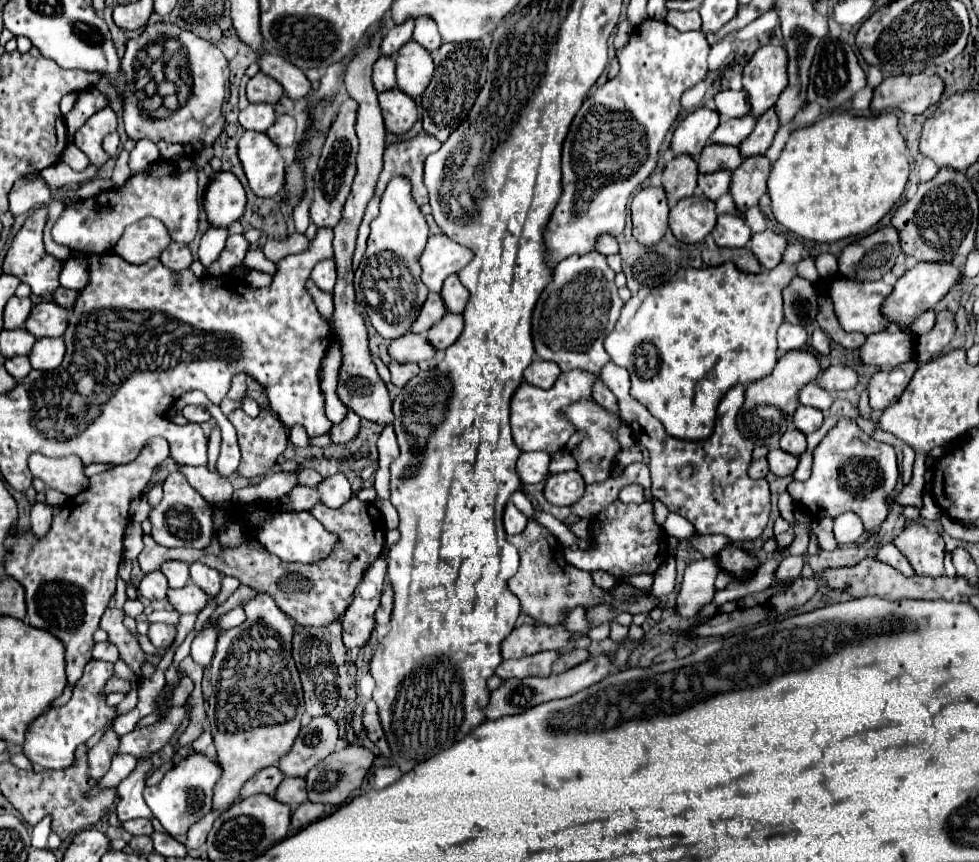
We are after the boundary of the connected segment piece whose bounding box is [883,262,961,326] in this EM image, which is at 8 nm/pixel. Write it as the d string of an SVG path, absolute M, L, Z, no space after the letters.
M919 262L897 280L893 294L887 298L883 306L883 312L893 324L909 326L915 320L915 316L933 308L955 286L959 274L961 270L949 262Z

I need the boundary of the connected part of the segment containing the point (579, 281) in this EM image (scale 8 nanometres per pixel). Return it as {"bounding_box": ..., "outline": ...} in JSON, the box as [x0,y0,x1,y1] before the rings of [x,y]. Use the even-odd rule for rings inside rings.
{"bounding_box":[533,252,623,374],"outline":[[[599,252],[571,256],[557,264],[553,280],[543,290],[543,296],[533,310],[533,344],[543,360],[555,362],[561,370],[581,368],[599,374],[609,360],[605,352],[605,338],[613,330],[623,300],[617,294],[615,272]]]}

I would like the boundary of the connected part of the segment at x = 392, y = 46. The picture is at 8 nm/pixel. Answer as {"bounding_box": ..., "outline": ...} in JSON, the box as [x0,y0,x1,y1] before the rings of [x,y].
{"bounding_box":[381,18,413,56],"outline":[[[407,18],[407,22],[403,22],[403,24],[395,24],[395,26],[383,36],[381,54],[383,54],[383,56],[395,56],[397,50],[411,40],[411,34],[413,34],[413,20],[411,20],[411,18]]]}

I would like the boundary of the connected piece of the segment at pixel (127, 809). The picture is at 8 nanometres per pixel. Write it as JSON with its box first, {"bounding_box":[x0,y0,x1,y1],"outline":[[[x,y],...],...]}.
{"bounding_box":[117,756,153,822],"outline":[[[143,756],[137,760],[137,768],[117,786],[117,794],[119,794],[117,816],[121,822],[133,820],[133,818],[153,817],[151,810],[147,808],[147,804],[143,800],[145,774],[149,770],[151,770],[151,756]]]}

